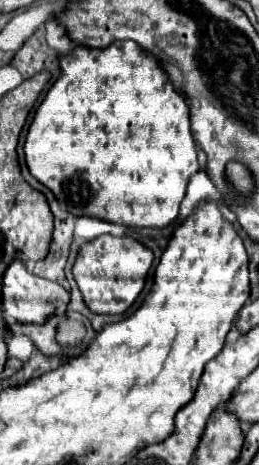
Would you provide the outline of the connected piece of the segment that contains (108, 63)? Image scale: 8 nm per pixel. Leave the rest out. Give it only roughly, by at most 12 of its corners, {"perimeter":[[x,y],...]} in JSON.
{"perimeter":[[133,41],[77,47],[27,133],[75,217],[169,227],[185,97]]}

